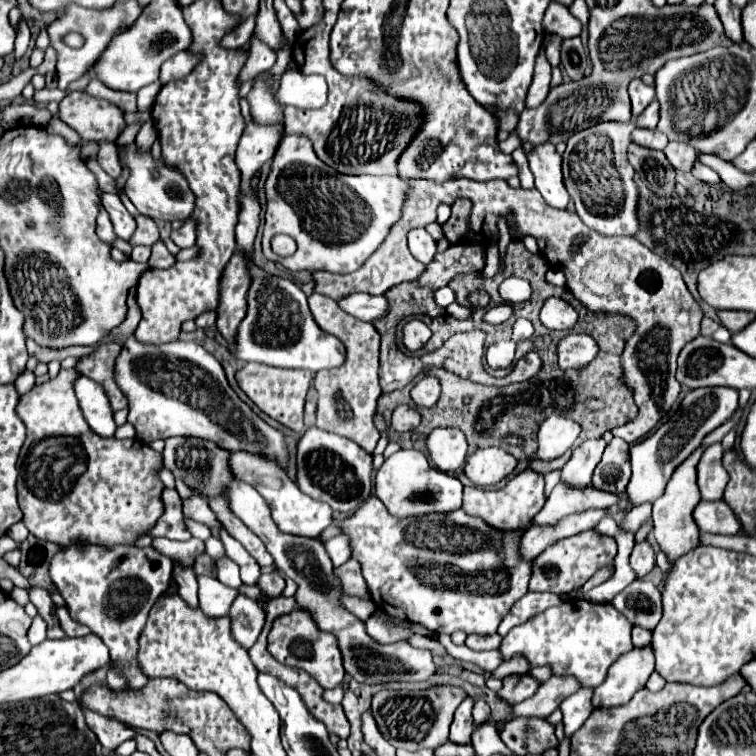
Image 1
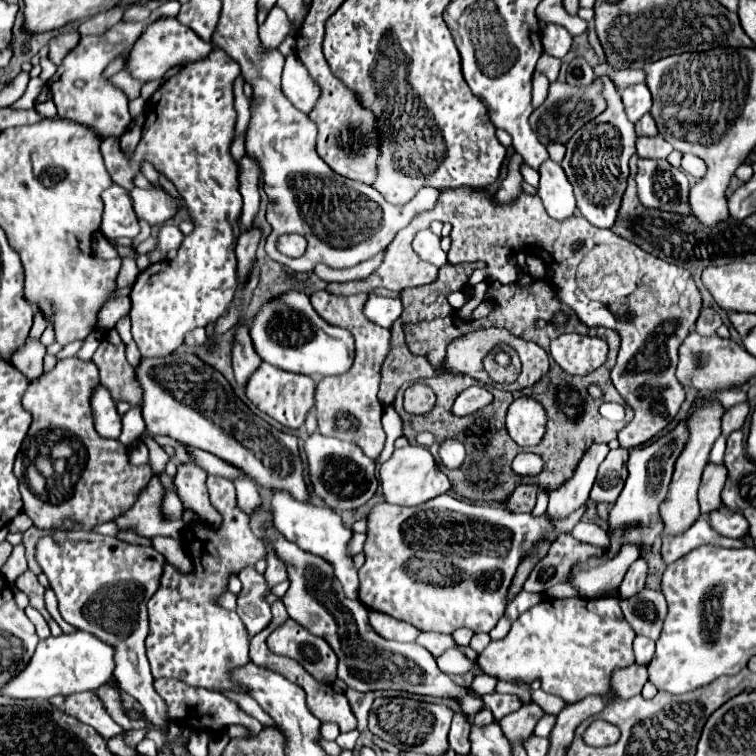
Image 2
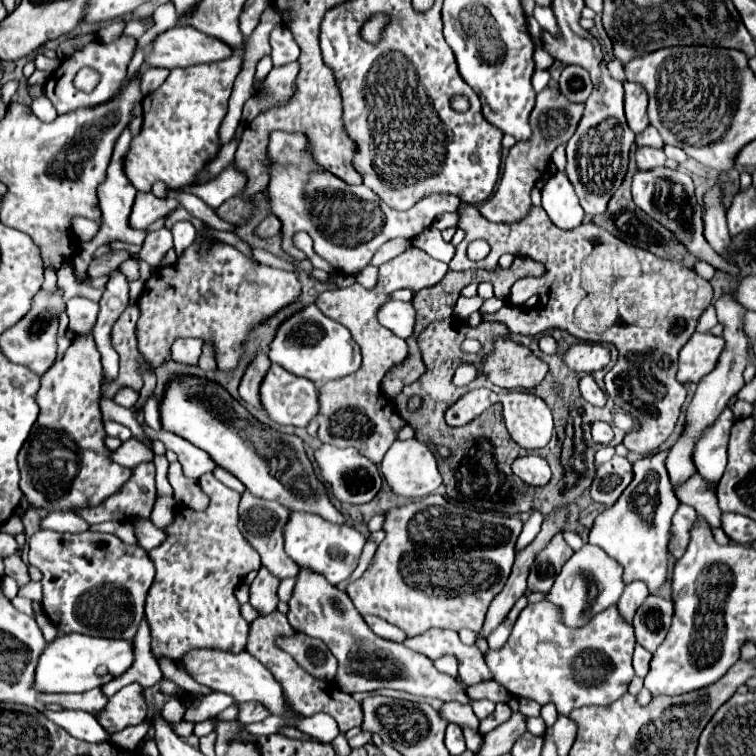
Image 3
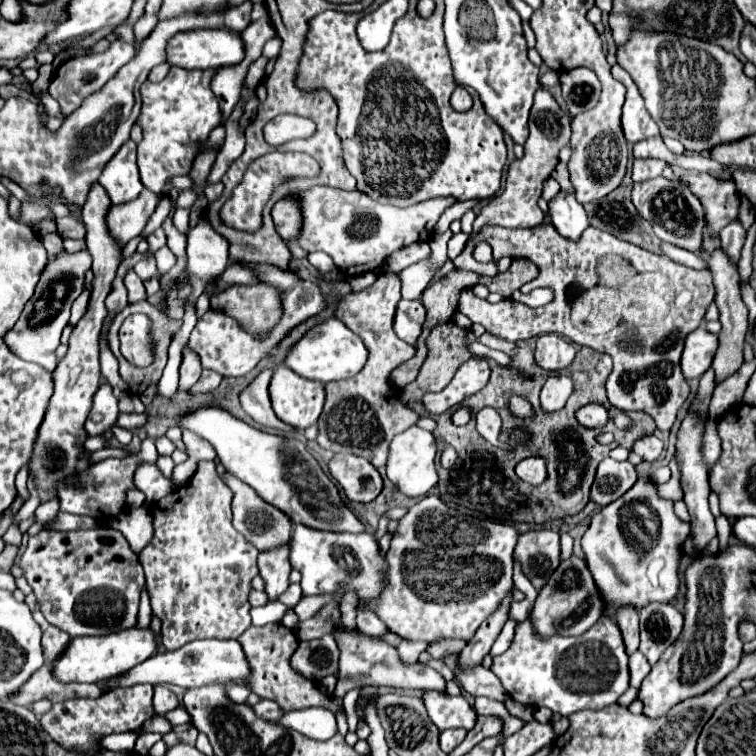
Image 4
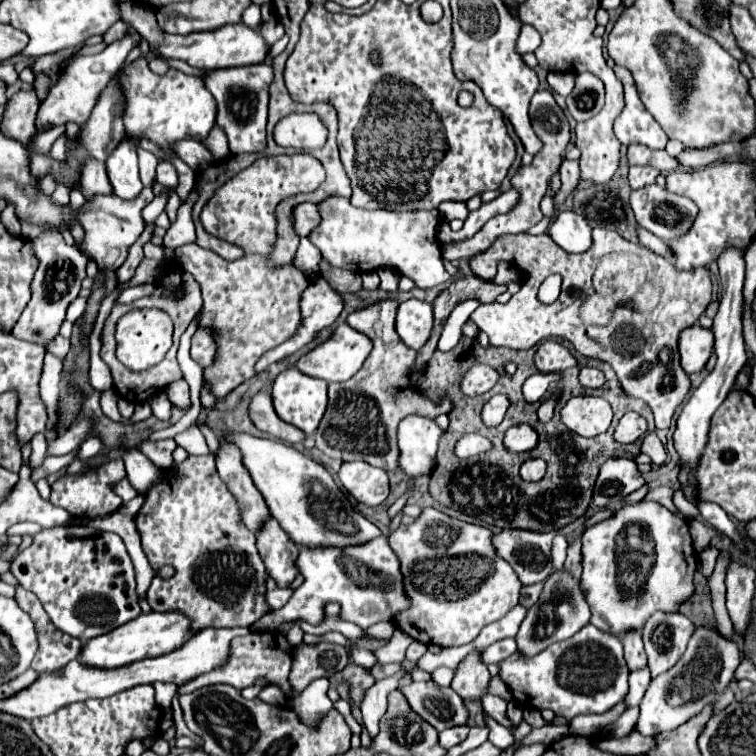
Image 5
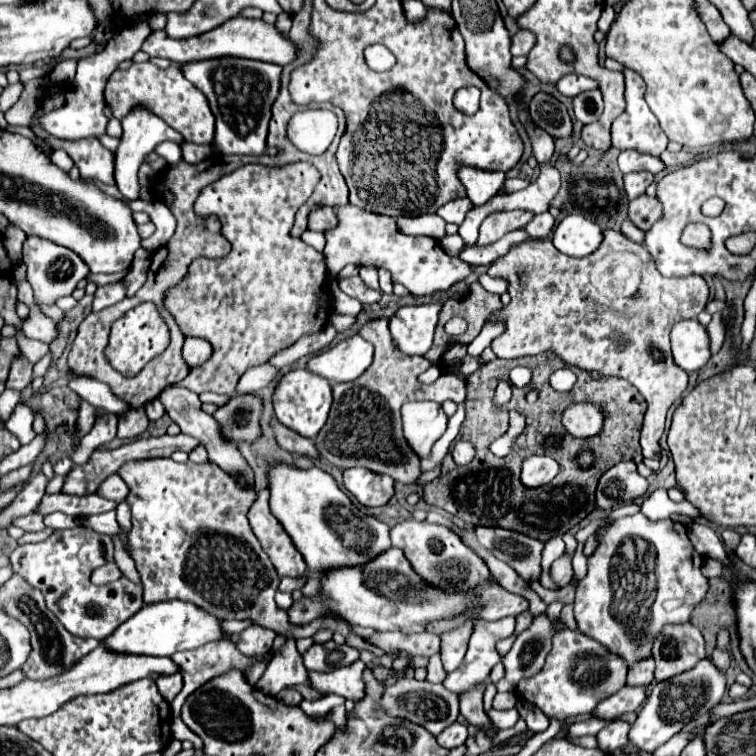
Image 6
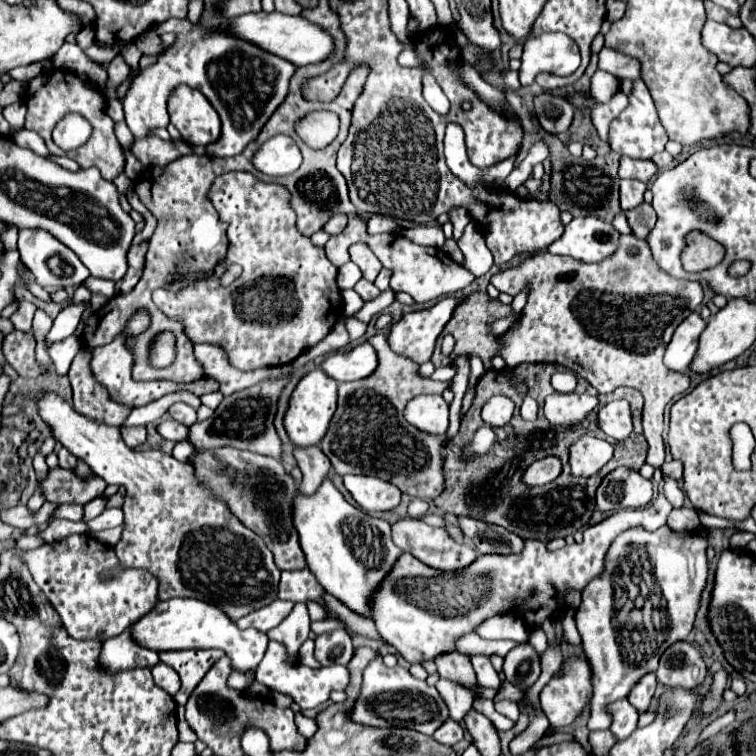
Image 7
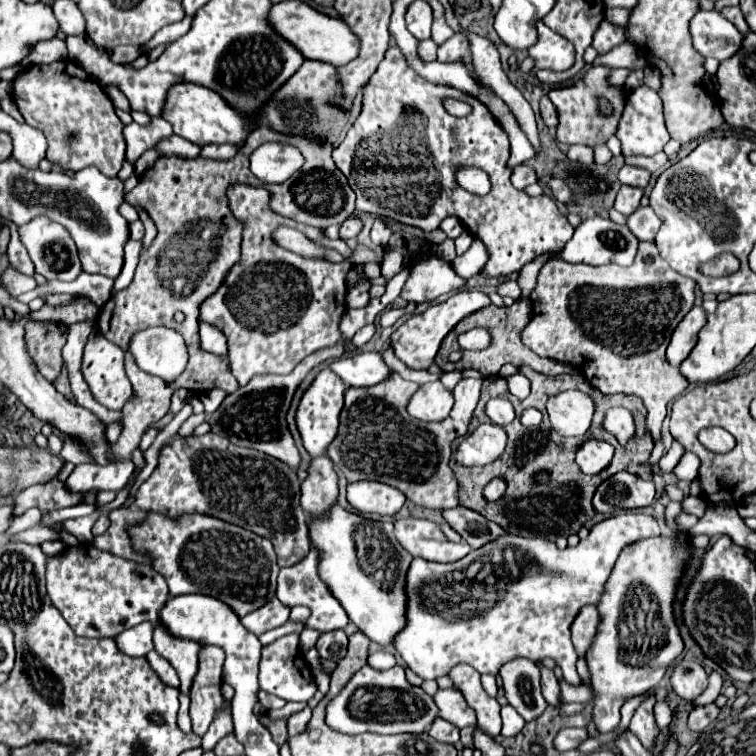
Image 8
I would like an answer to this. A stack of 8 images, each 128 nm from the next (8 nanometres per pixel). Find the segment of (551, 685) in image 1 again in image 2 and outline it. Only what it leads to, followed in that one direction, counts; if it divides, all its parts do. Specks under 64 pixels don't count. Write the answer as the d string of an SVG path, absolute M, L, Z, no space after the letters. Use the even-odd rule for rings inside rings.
M526 704L520 710L512 712L510 716L504 716L498 724L510 744L518 744L524 738L528 738L536 726L536 722L544 716L542 708L538 704Z

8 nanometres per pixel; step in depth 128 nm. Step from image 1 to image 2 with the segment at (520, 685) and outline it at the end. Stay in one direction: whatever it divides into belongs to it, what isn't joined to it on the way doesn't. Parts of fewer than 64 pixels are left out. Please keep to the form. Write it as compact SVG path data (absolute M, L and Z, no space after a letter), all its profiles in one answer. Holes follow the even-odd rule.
M488 694L488 696L482 696L482 700L492 710L496 722L500 722L506 714L516 712L522 706L522 702L516 696L508 696L508 694Z

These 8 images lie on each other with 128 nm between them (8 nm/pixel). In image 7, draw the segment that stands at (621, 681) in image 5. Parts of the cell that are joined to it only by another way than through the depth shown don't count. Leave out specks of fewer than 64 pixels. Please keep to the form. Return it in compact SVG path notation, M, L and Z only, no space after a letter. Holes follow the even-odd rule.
M540 628L538 630L531 631L529 642L534 646L540 655L543 654L548 647L547 636ZM582 654L572 656L564 662L564 676L550 680L540 692L540 708L552 726L568 726L590 700L590 668L586 668L586 658Z

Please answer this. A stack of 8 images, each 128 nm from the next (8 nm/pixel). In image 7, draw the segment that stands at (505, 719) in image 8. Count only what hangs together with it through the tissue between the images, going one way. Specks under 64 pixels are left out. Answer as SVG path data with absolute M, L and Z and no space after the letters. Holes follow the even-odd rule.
M498 700L498 702L496 702L496 710L498 710L500 714L504 714L506 718L510 718L512 722L516 722L518 716L520 716L520 708L518 708L518 704L512 702L512 700Z

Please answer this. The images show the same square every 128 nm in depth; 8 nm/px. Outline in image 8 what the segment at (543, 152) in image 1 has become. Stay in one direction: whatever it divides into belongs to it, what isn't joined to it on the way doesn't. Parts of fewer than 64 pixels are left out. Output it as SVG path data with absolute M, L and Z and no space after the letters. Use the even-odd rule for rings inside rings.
M588 218L584 220L572 240L564 246L564 250L560 252L560 258L564 258L566 262L582 262L582 264L590 264L590 266L604 266L604 264L620 264L620 266L632 266L636 252L638 252L638 238L630 232L628 226L616 224L610 218ZM544 254L544 256L538 256L538 258L536 258L536 260L532 260L530 264L526 264L526 266L524 266L524 270L520 272L520 276L518 276L518 284L520 284L520 288L522 288L522 298L528 298L528 296L530 296L530 292L534 290L536 274L538 274L538 270L542 268L544 260L548 260L548 256L546 256L546 254Z

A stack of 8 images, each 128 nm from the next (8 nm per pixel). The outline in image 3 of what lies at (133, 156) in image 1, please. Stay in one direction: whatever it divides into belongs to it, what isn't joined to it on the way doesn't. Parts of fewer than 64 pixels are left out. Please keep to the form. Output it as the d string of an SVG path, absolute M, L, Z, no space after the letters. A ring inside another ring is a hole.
M138 192L136 200L134 200L134 208L130 212L130 226L136 230L146 230L152 222L166 216L170 210L174 210L178 206L179 202L176 199L160 200L152 192L148 192L148 194Z

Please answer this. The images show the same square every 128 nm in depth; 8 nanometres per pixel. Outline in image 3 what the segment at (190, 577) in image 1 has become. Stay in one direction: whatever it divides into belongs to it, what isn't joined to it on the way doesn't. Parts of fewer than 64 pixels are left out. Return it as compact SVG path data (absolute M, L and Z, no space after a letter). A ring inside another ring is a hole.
M138 516L138 518L132 520L132 524L134 524L134 534L136 534L136 544L140 548L148 550L148 548L154 548L154 546L162 544L164 532L160 528L156 528L150 518L140 518Z

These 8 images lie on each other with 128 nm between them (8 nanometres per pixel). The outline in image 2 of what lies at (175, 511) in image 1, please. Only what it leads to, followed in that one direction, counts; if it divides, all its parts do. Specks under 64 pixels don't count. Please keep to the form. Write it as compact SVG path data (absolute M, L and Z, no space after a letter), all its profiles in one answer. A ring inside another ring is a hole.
M156 476L150 478L146 488L140 490L136 502L114 522L120 528L134 528L140 536L174 536L182 538L184 522L166 522L160 514L160 502L162 502L162 484Z

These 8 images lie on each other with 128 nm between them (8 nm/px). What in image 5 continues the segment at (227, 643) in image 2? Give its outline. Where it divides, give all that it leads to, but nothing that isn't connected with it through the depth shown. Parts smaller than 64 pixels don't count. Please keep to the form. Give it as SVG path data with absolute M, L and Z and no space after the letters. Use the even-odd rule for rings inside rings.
M188 456L182 464L174 464L172 468L162 470L160 480L146 492L144 504L134 516L134 520L150 566L154 570L166 564L172 564L176 568L176 574L168 580L160 576L152 578L152 584L146 592L146 600L152 610L186 612L194 620L196 632L206 626L250 628L256 620L270 612L270 606L266 602L268 572L256 550L254 532L242 524L238 502L234 494L228 490L228 486L220 480L212 456Z

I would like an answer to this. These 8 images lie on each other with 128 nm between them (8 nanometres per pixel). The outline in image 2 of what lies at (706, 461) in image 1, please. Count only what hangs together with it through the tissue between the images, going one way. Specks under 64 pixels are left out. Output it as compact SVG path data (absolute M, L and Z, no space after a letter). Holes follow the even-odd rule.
M708 464L702 474L702 482L698 488L698 502L700 502L700 512L702 516L708 516L710 512L718 510L722 506L720 492L726 482L726 468Z

